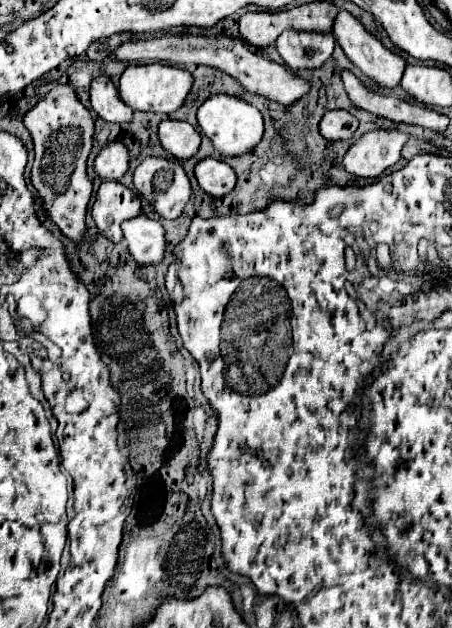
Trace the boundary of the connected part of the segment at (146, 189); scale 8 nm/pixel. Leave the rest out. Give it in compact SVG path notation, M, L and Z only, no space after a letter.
M144 159L134 171L134 185L164 219L180 217L192 195L190 179L176 159Z

